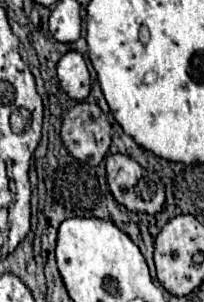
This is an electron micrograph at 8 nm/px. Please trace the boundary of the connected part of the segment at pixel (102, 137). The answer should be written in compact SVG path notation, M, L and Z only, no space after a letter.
M78 103L66 113L60 135L68 153L88 165L98 165L110 147L108 117L90 103Z

